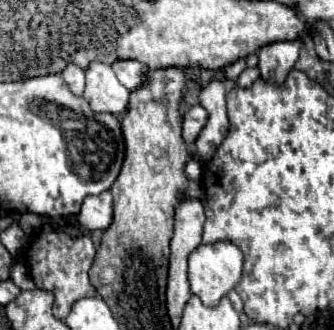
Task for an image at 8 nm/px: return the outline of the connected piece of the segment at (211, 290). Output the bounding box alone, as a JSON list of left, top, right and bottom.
[189,243,243,307]

